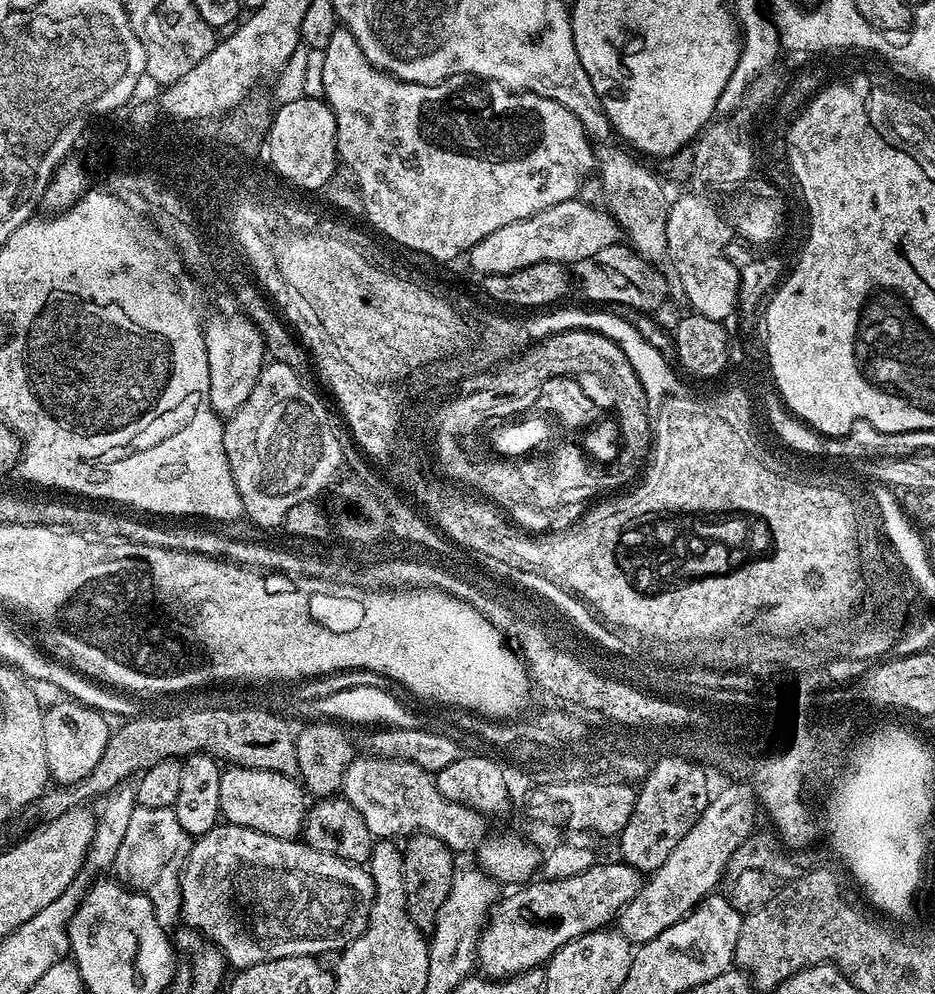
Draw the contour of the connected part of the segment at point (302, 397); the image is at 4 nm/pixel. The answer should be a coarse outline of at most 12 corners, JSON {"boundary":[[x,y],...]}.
{"boundary":[[265,363],[227,417],[244,516],[283,525],[342,468],[327,406]]}

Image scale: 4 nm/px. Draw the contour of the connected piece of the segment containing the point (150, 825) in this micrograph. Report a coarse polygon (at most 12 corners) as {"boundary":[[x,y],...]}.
{"boundary":[[136,806],[114,872],[165,930],[181,923],[193,837],[175,807]]}

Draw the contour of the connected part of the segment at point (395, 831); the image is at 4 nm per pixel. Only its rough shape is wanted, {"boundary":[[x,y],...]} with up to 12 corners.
{"boundary":[[357,755],[342,796],[376,838],[423,834],[453,853],[488,834],[433,773]]}

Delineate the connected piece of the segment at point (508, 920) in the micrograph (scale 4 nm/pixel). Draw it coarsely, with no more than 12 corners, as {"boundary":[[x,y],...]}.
{"boundary":[[623,862],[525,883],[476,944],[488,978],[547,965],[642,887]]}

